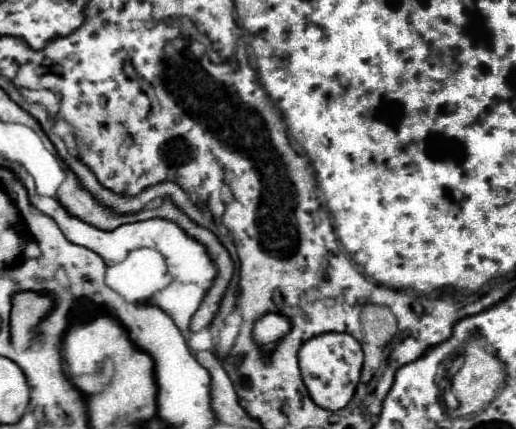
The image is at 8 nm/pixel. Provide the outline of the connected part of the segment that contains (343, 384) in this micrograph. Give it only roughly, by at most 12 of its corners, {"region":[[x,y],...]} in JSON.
{"region":[[323,333],[299,349],[319,407],[351,401],[363,365],[349,333]]}

